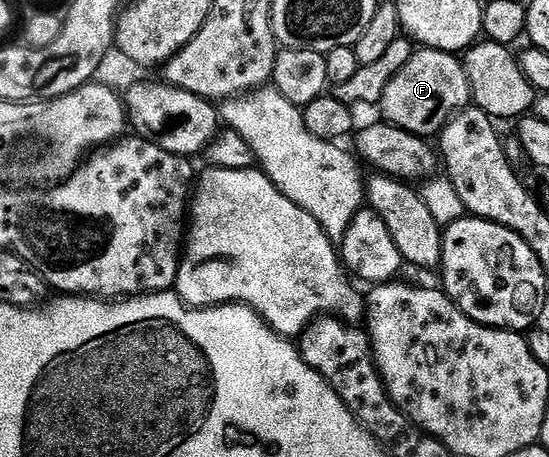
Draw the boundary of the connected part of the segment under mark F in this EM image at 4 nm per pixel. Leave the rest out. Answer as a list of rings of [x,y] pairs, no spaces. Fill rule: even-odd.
[[[421,47],[413,51],[410,62],[394,74],[386,86],[378,105],[384,111],[383,119],[415,136],[435,137],[446,127],[449,120],[463,108],[469,107],[472,87],[459,55],[437,48]]]

